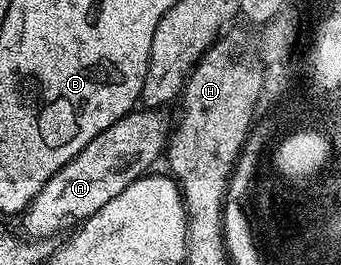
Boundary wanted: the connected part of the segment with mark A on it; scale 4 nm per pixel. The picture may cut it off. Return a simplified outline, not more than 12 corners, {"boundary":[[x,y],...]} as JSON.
{"boundary":[[138,108],[56,172],[20,216],[33,239],[143,177],[170,123]]}

